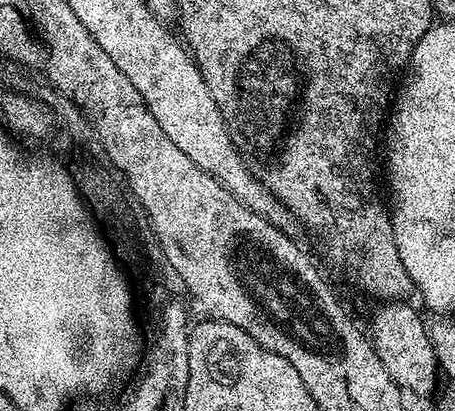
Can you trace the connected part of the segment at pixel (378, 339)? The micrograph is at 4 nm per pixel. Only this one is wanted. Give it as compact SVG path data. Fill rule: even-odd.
M394 300L378 305L368 333L371 335L373 351L379 356L383 368L387 368L387 376L391 376L391 380L395 380L395 384L400 386L402 391L429 394L436 388L437 376L439 377L435 348L424 331L422 315L417 315L416 310L408 306L409 304L405 300Z

